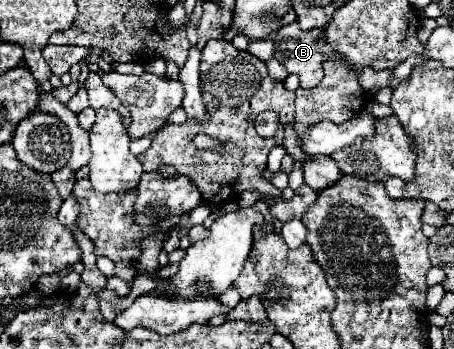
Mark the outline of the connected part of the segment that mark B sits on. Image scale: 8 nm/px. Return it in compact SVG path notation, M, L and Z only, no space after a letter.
M296 22L276 32L274 46L276 60L280 60L290 74L298 74L302 88L318 86L324 76L322 64L330 58L340 58L340 54L326 44L322 30L304 32Z

